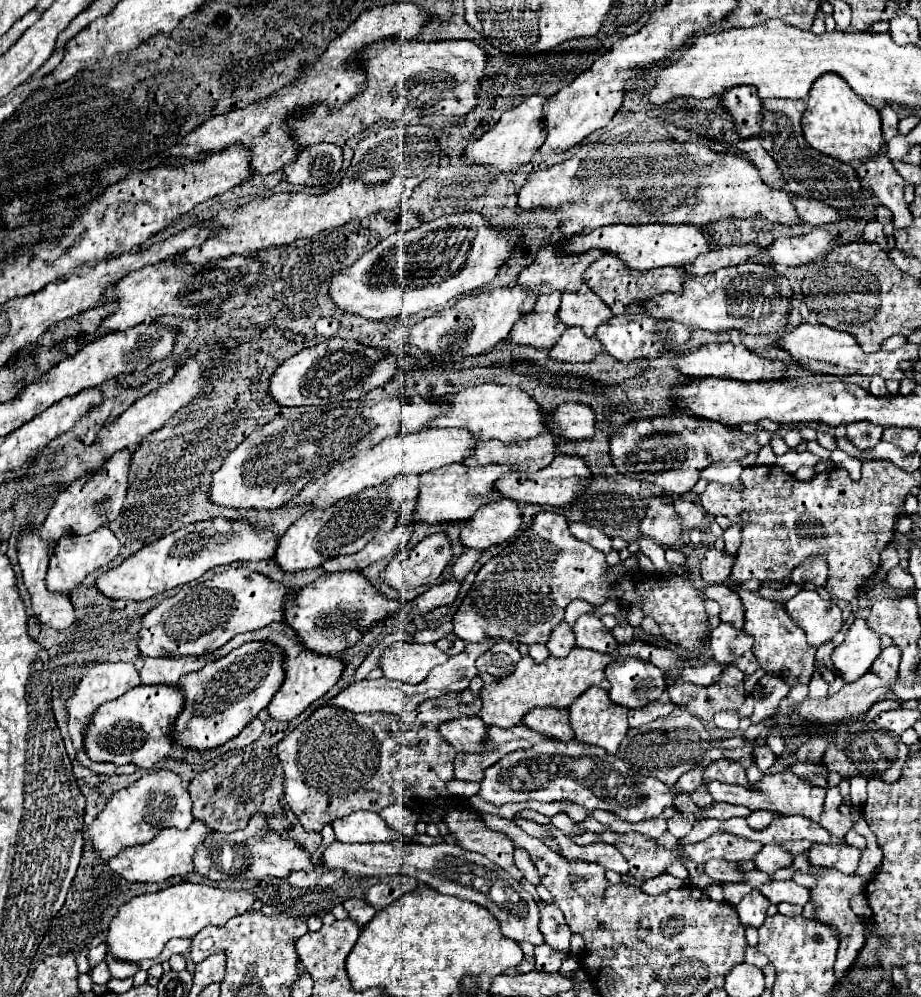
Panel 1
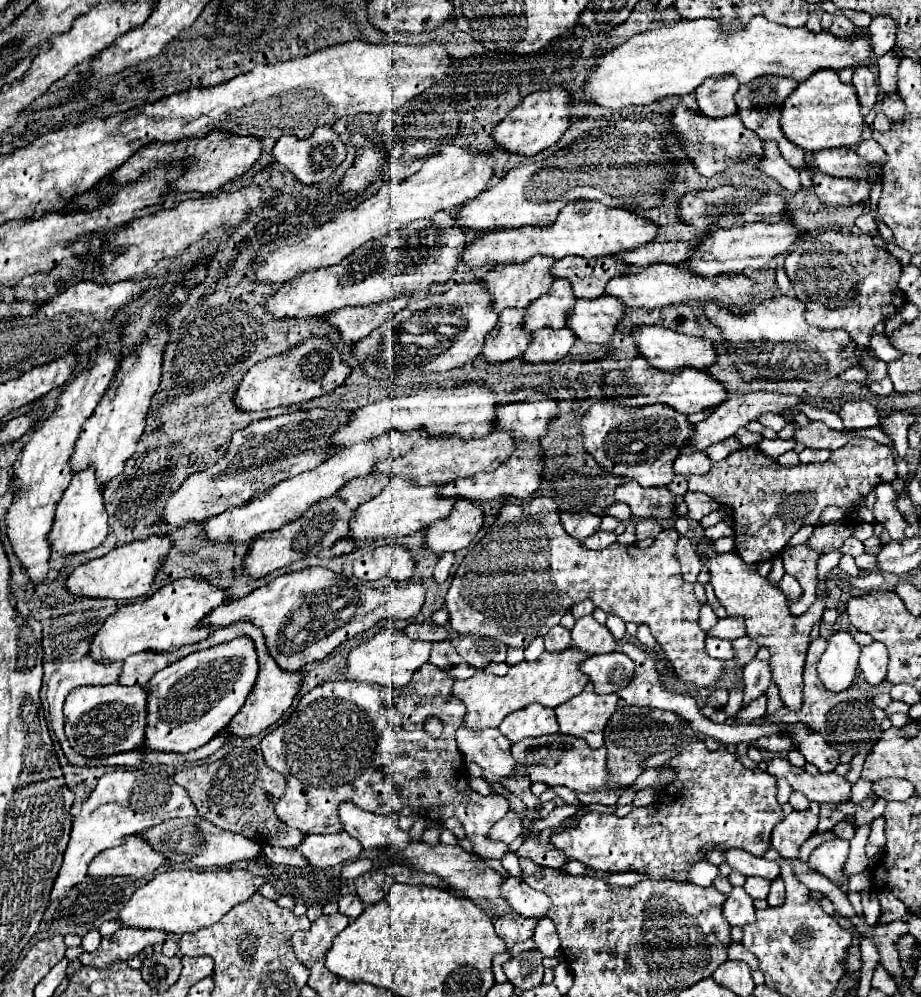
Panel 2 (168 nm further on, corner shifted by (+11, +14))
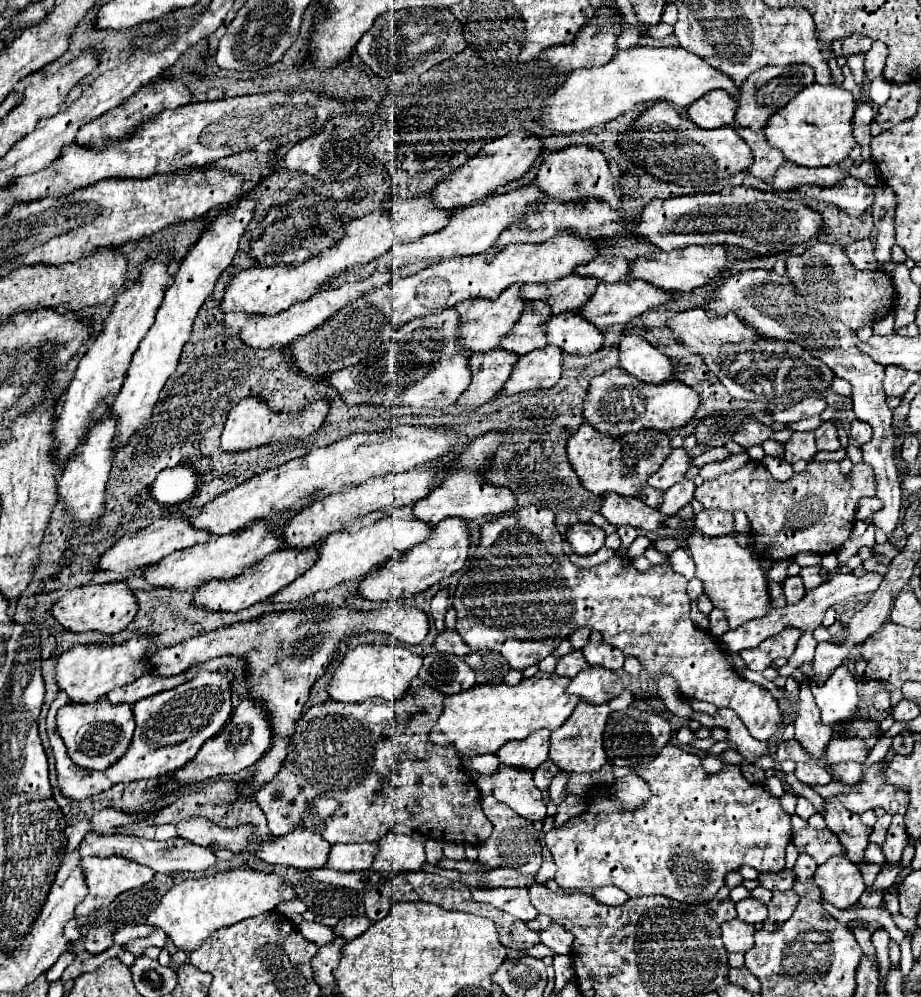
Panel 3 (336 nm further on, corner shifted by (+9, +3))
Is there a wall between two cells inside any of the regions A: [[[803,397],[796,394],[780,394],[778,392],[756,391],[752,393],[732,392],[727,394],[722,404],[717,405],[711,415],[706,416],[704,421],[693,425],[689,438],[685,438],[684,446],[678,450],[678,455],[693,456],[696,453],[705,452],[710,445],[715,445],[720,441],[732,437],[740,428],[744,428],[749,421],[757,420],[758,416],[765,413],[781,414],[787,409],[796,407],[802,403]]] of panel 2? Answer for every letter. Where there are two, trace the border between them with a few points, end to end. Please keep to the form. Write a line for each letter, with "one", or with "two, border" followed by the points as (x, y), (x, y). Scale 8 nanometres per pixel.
A: one

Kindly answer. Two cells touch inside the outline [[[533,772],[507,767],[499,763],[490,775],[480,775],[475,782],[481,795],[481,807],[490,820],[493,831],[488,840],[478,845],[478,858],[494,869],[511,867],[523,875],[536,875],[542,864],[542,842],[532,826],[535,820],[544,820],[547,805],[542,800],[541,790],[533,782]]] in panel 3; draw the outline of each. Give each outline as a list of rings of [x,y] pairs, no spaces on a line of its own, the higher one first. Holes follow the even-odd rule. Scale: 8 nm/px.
[[[499,763],[490,775],[480,775],[475,782],[481,797],[492,796],[525,820],[544,820],[547,805],[541,790],[533,782],[533,772]]]
[[[492,796],[481,797],[481,807],[484,815],[490,820],[493,831],[488,840],[478,845],[478,858],[481,862],[494,869],[511,867],[523,875],[536,875],[542,864],[542,842],[537,838],[537,831],[532,826],[533,821],[525,820]]]

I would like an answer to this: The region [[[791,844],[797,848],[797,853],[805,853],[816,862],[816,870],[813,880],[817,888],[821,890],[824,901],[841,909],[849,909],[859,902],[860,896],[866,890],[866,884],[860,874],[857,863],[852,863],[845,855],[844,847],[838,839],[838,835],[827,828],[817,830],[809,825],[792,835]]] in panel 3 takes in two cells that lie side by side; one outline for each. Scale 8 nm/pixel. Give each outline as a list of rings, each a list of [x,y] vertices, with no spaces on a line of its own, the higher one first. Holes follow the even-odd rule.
[[[809,825],[792,835],[791,844],[797,848],[797,853],[805,853],[811,858],[813,858],[816,865],[821,865],[826,863],[832,856],[845,855],[844,847],[838,839],[838,835],[834,835],[834,832],[827,828],[822,830],[817,830],[811,828]]]
[[[846,855],[832,856],[826,860],[826,863],[817,865],[813,880],[817,888],[821,890],[824,901],[839,909],[849,909],[859,902],[860,896],[866,890],[866,884],[860,872],[857,863],[852,863]]]

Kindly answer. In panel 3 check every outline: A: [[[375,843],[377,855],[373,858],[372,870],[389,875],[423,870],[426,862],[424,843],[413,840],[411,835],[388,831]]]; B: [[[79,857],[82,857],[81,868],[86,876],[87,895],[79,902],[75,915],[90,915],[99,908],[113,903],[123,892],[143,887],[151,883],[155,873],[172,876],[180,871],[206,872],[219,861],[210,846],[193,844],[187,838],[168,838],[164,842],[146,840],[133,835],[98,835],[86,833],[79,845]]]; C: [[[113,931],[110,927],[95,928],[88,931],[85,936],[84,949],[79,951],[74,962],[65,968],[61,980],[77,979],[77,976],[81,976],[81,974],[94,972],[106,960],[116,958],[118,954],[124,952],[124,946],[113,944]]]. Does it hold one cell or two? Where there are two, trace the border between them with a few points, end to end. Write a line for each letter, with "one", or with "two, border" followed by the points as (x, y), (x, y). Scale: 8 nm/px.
A: one
B: two, border (83, 859), (88, 855), (104, 856), (118, 854), (146, 865), (155, 872)
C: two, border (113, 944), (104, 951), (95, 954), (84, 949)

